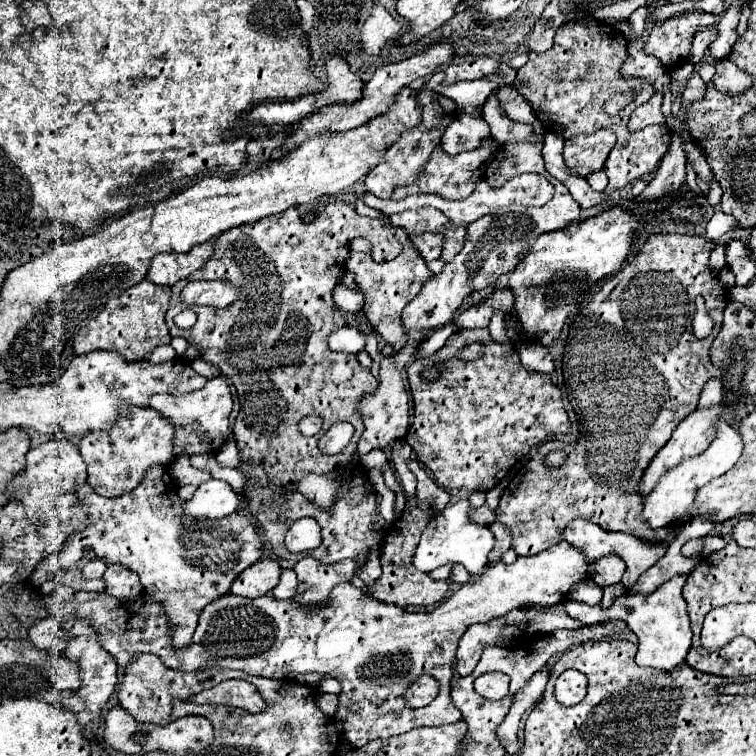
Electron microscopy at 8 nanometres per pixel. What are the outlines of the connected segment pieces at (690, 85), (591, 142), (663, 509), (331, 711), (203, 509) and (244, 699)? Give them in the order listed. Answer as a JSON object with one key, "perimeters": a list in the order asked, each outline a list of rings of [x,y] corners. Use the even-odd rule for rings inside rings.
{"perimeters":[[[[693,74],[693,76],[687,80],[685,92],[683,92],[683,108],[687,108],[687,104],[693,102],[693,100],[701,100],[703,94],[705,94],[705,88],[707,88],[705,82],[703,82],[697,74]]],[[[601,128],[595,134],[579,134],[565,140],[563,160],[571,174],[589,176],[603,168],[609,152],[613,150],[615,136],[609,128]]],[[[719,420],[717,422],[717,430],[715,430],[715,438],[709,444],[709,448],[703,454],[699,454],[697,458],[687,458],[679,466],[675,466],[673,470],[669,470],[659,480],[657,488],[645,498],[645,504],[643,504],[643,520],[649,524],[649,528],[657,530],[661,526],[667,526],[671,520],[681,518],[691,508],[697,488],[701,488],[703,484],[707,484],[713,478],[725,474],[727,470],[731,470],[735,466],[735,462],[739,460],[741,450],[743,450],[743,442],[741,442],[739,432],[735,428],[731,428],[727,422]]],[[[319,694],[319,696],[317,696],[317,706],[319,706],[319,710],[321,710],[325,716],[329,716],[329,718],[335,716],[335,712],[337,712],[337,702],[339,702],[339,698],[337,698],[335,694]]],[[[207,480],[203,482],[191,500],[183,504],[183,512],[193,520],[217,520],[225,518],[237,510],[239,496],[233,488],[223,480]]],[[[229,680],[221,682],[210,689],[203,690],[201,694],[195,694],[189,698],[191,704],[224,704],[225,706],[239,706],[253,714],[261,712],[265,708],[263,698],[257,694],[257,688],[249,682],[241,680]]]]}

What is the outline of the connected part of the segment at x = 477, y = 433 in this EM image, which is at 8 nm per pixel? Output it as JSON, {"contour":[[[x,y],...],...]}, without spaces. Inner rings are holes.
{"contour":[[[487,328],[475,330],[457,330],[449,336],[447,344],[433,354],[433,360],[415,360],[407,378],[413,394],[413,410],[415,418],[407,432],[407,442],[411,444],[417,460],[423,462],[435,476],[437,484],[443,488],[467,488],[475,492],[491,490],[509,470],[511,466],[523,458],[533,446],[541,444],[549,434],[567,434],[571,432],[571,420],[563,408],[561,392],[551,382],[551,378],[543,372],[529,372],[523,368],[519,354],[513,344],[500,344],[491,338]],[[469,342],[485,342],[485,354],[479,362],[459,362],[457,352]],[[443,368],[437,378],[425,380],[423,370]]]}

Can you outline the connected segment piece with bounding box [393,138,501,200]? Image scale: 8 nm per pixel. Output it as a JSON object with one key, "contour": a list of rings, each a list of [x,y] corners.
{"contour":[[[485,140],[485,144],[481,144],[481,148],[475,148],[475,150],[469,150],[469,152],[461,152],[461,154],[445,154],[443,148],[439,146],[433,156],[429,158],[425,170],[421,172],[421,176],[413,182],[413,184],[407,184],[407,186],[401,186],[401,188],[395,188],[393,190],[393,200],[401,200],[413,192],[433,192],[433,194],[439,194],[443,198],[449,198],[449,200],[461,200],[461,198],[467,198],[469,192],[473,192],[473,186],[477,184],[477,180],[485,174],[487,166],[491,164],[491,160],[495,158],[495,154],[501,150],[501,144],[497,144],[497,140]]]}

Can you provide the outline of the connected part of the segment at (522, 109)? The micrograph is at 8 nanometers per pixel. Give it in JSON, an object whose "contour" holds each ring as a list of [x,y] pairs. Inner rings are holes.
{"contour":[[[499,88],[497,90],[497,98],[501,102],[501,108],[505,110],[505,114],[511,120],[527,122],[527,124],[531,124],[535,120],[533,108],[529,106],[529,102],[515,88]]]}

